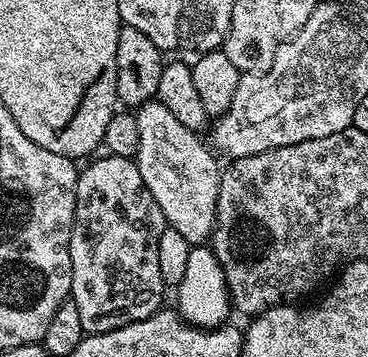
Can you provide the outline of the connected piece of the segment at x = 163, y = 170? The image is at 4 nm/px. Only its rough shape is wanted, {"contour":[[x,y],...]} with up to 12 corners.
{"contour":[[157,100],[133,160],[192,247],[215,230],[221,165]]}

